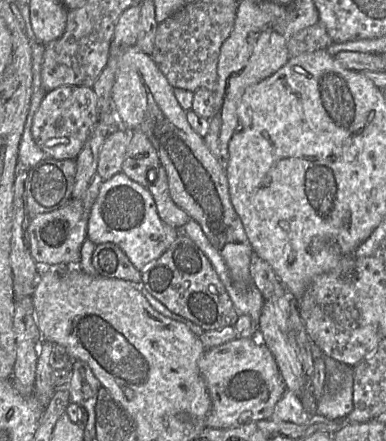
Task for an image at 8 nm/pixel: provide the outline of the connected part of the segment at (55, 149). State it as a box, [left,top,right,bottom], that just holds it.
[32,85,97,159]

